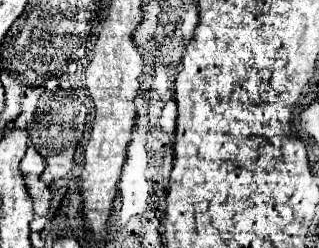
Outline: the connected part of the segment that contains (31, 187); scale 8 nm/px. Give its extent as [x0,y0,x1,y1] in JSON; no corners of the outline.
[26,175,50,232]

